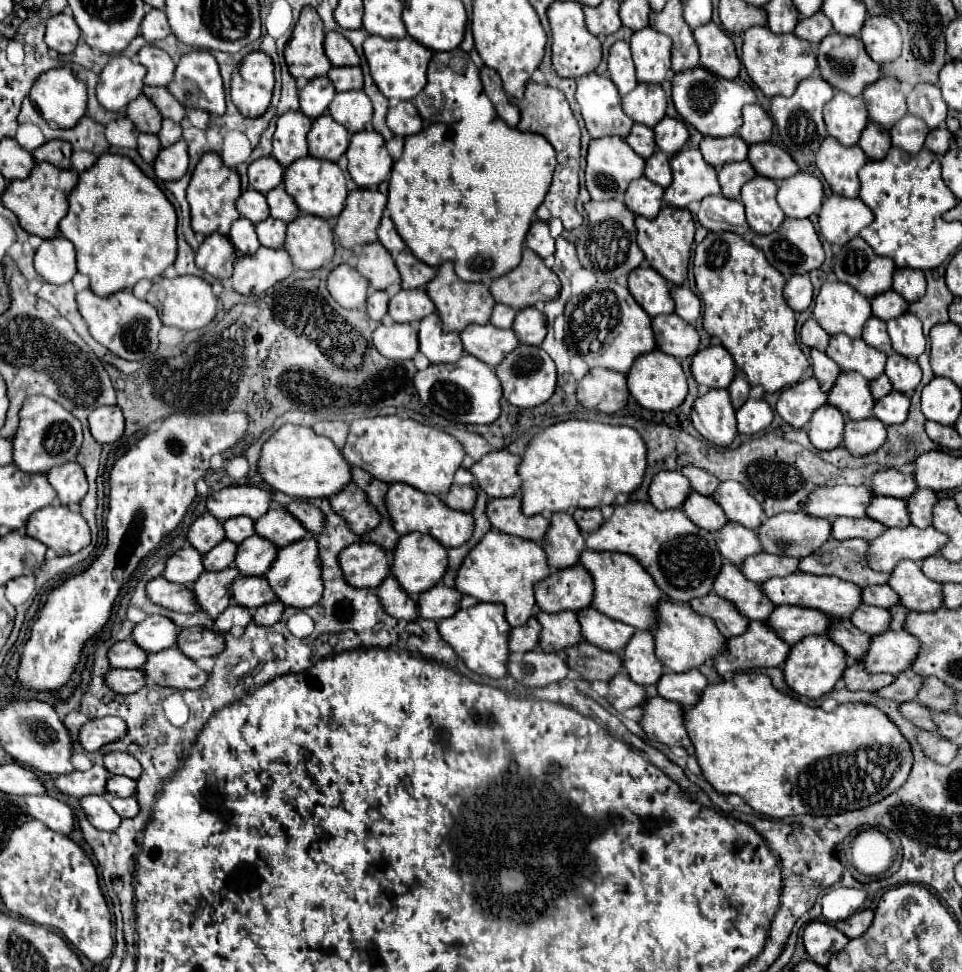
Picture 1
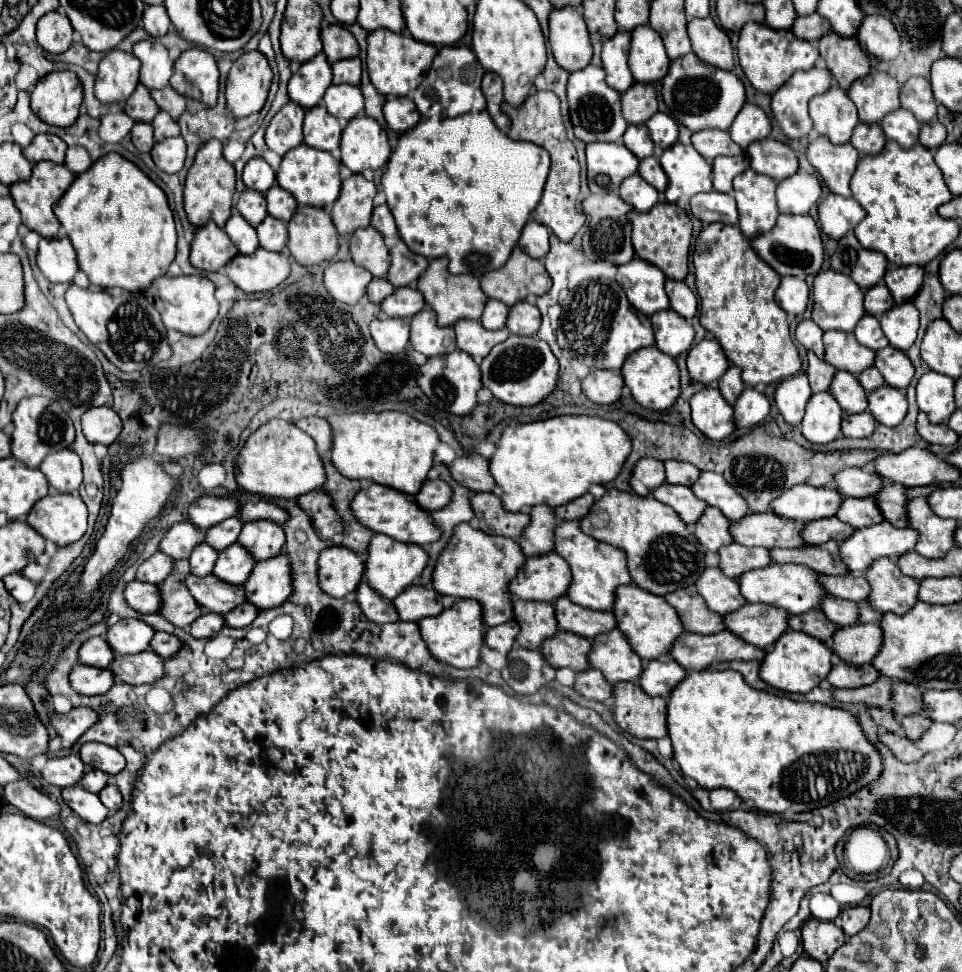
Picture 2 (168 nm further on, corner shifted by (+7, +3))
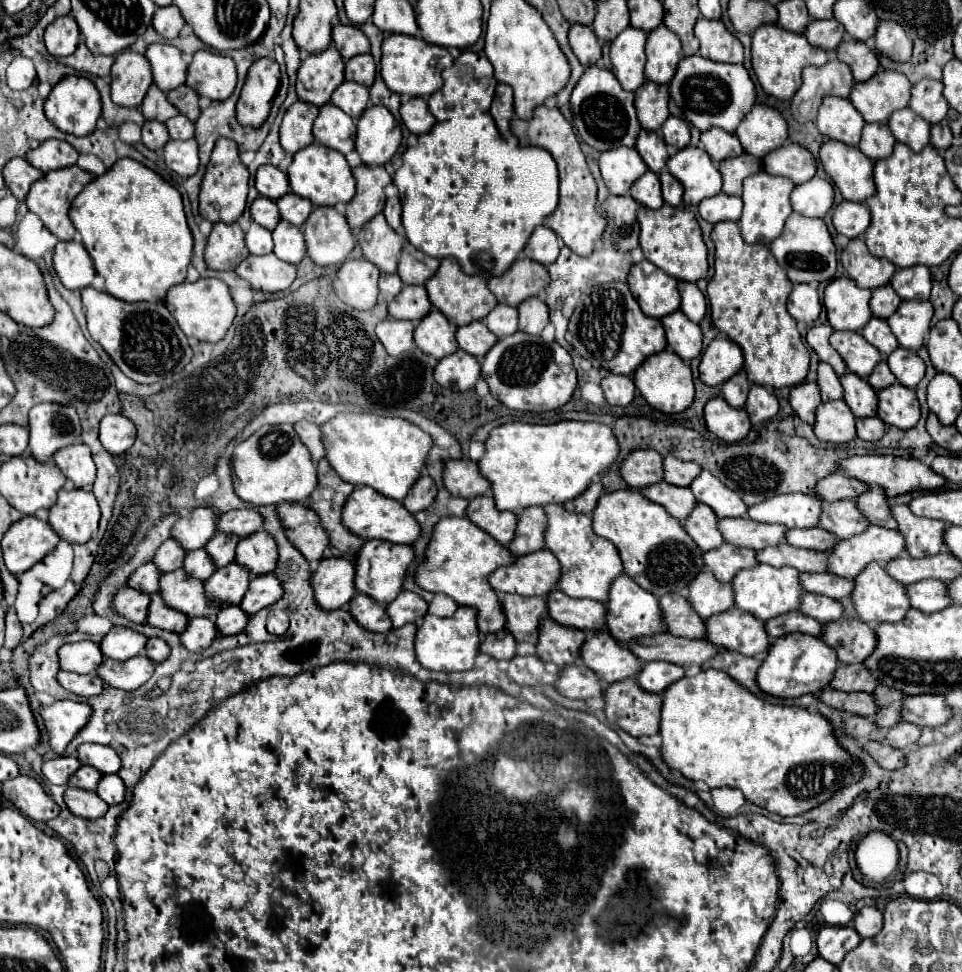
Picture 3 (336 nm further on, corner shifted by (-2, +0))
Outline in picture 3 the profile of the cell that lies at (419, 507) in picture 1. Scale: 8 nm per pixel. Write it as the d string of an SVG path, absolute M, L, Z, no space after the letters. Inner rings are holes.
M356 487L354 493L348 497L344 511L342 511L342 523L356 533L360 539L382 539L390 543L406 543L412 545L420 537L420 523L414 519L414 515L400 503L390 497L380 495L372 487Z

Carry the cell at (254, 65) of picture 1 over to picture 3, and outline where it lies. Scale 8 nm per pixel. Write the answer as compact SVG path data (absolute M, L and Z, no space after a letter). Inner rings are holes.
M272 59L252 63L236 103L236 117L242 127L260 127L272 109L274 95L280 85L280 69Z

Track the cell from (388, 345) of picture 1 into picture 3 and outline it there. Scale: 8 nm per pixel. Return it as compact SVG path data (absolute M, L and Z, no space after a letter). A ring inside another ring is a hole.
M386 319L376 325L376 335L392 357L406 353L414 345L412 333L414 333L414 325L410 321Z

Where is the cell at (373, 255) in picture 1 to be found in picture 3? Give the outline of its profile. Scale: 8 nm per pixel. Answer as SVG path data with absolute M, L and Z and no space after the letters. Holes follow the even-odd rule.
M382 213L360 229L358 243L362 247L364 257L370 263L374 263L382 273L396 273L396 265L402 249L402 237L398 237L396 231L388 227Z

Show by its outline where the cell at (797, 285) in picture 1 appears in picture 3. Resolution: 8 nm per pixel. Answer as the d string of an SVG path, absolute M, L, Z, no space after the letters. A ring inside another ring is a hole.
M796 283L788 297L788 313L800 323L812 323L820 315L820 297L808 283Z

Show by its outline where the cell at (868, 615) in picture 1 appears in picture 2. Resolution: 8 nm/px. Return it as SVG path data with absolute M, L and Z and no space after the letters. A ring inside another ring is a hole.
M825 596L825 600L821 600L819 610L835 624L835 626L851 626L857 622L857 604L843 600L843 598L835 598L835 596Z

